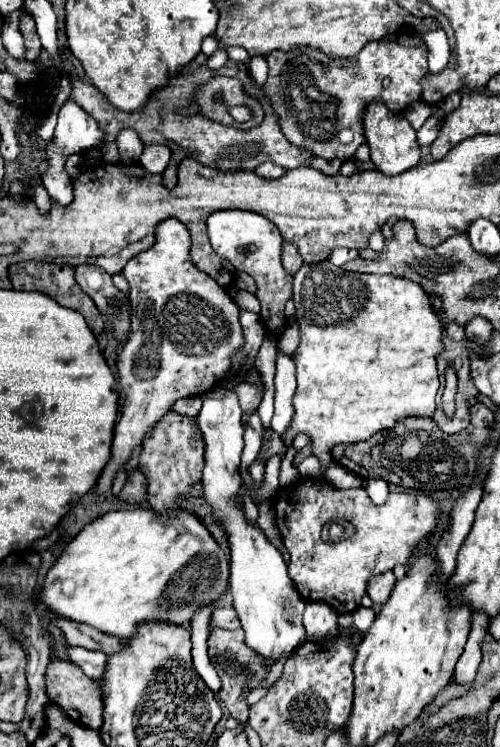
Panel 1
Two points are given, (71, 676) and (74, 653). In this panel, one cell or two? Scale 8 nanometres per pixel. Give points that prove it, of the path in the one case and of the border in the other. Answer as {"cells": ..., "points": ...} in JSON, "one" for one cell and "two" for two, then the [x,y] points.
{"cells":"two","points":[[69,660],[75,666],[80,667],[83,674],[87,675],[87,678],[93,679],[99,684]]}

